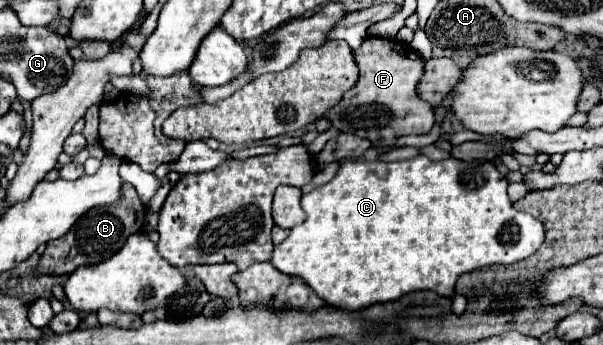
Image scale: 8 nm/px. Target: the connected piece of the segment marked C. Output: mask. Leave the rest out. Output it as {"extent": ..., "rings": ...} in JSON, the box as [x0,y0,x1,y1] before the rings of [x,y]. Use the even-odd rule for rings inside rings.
{"extent":[270,154,544,310],"rings":[[[420,154],[420,156],[412,158],[412,160],[390,162],[390,164],[344,160],[340,164],[336,176],[328,184],[324,184],[320,190],[314,190],[314,192],[302,196],[302,208],[308,214],[308,218],[300,226],[294,226],[290,230],[290,236],[282,244],[274,246],[270,262],[280,272],[286,272],[290,276],[300,276],[326,304],[346,308],[346,310],[362,310],[362,308],[368,308],[372,304],[390,302],[390,300],[400,298],[402,294],[414,292],[414,290],[434,290],[440,296],[452,296],[454,294],[454,284],[456,284],[460,274],[472,272],[472,270],[488,266],[488,264],[514,264],[514,262],[524,260],[530,254],[534,254],[540,248],[540,244],[544,242],[544,226],[534,216],[518,212],[512,206],[512,200],[508,198],[506,188],[508,188],[508,180],[496,170],[494,162],[476,164],[476,162],[456,160],[456,158],[446,158],[446,160],[440,160],[440,162],[432,162],[424,154]]]}

